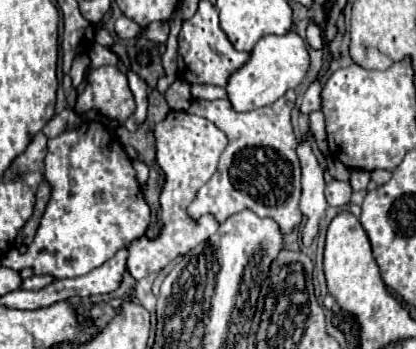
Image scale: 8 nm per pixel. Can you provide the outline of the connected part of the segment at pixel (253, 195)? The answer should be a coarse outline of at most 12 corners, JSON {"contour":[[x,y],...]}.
{"contour":[[295,93],[239,113],[187,113],[229,139],[187,207],[219,223],[251,209],[281,233],[301,223]]}

